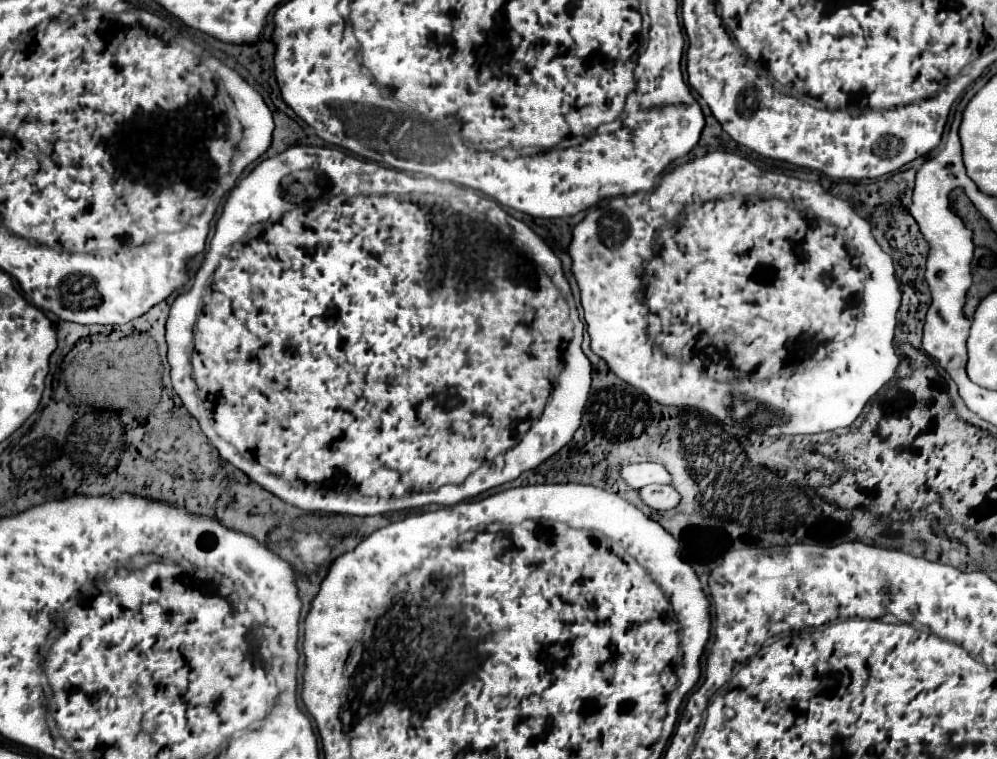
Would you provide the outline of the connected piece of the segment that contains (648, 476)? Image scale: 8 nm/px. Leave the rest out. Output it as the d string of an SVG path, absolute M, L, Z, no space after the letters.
M637 463L637 465L623 467L621 477L633 489L641 489L643 485L651 485L651 483L661 483L661 485L671 483L669 471L663 469L663 465L659 465L659 463Z

